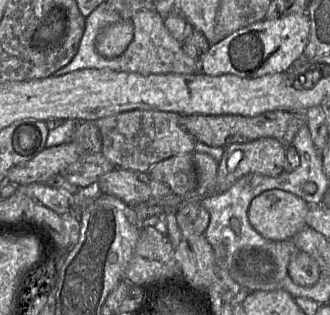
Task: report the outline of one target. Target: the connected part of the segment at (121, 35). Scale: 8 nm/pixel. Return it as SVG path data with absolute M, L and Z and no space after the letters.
M122 20L104 27L96 38L96 50L104 58L121 56L131 43L134 27L131 20Z

